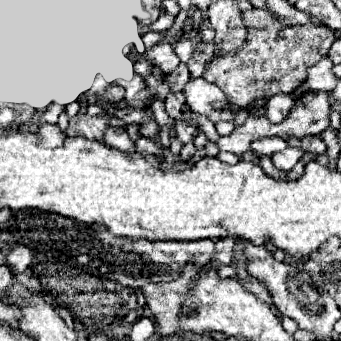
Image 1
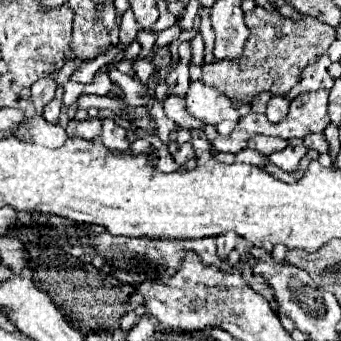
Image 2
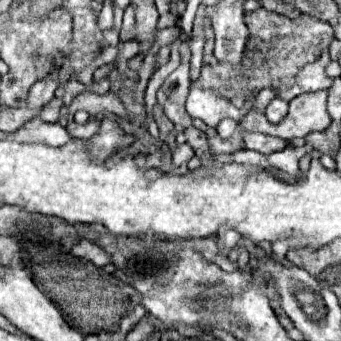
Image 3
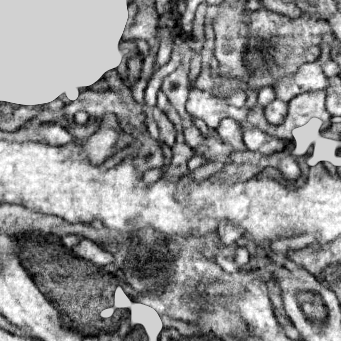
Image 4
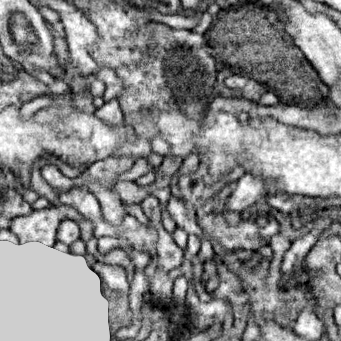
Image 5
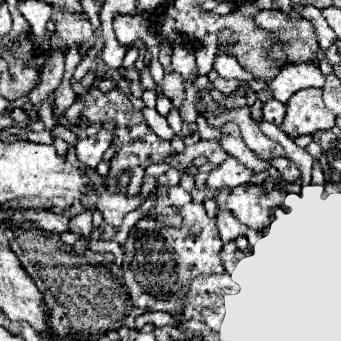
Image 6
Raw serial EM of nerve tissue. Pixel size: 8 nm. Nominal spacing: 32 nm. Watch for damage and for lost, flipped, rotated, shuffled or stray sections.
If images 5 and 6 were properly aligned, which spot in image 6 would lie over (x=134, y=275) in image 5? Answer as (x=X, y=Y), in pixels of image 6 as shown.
(x=210, y=67)

